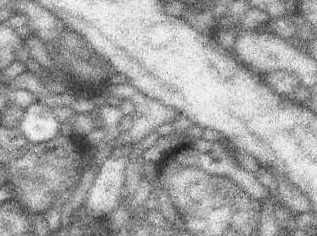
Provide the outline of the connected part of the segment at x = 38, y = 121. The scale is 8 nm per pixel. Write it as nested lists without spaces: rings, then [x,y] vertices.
[[[35,102],[23,112],[19,131],[32,144],[47,143],[61,134],[61,121],[51,107]]]

